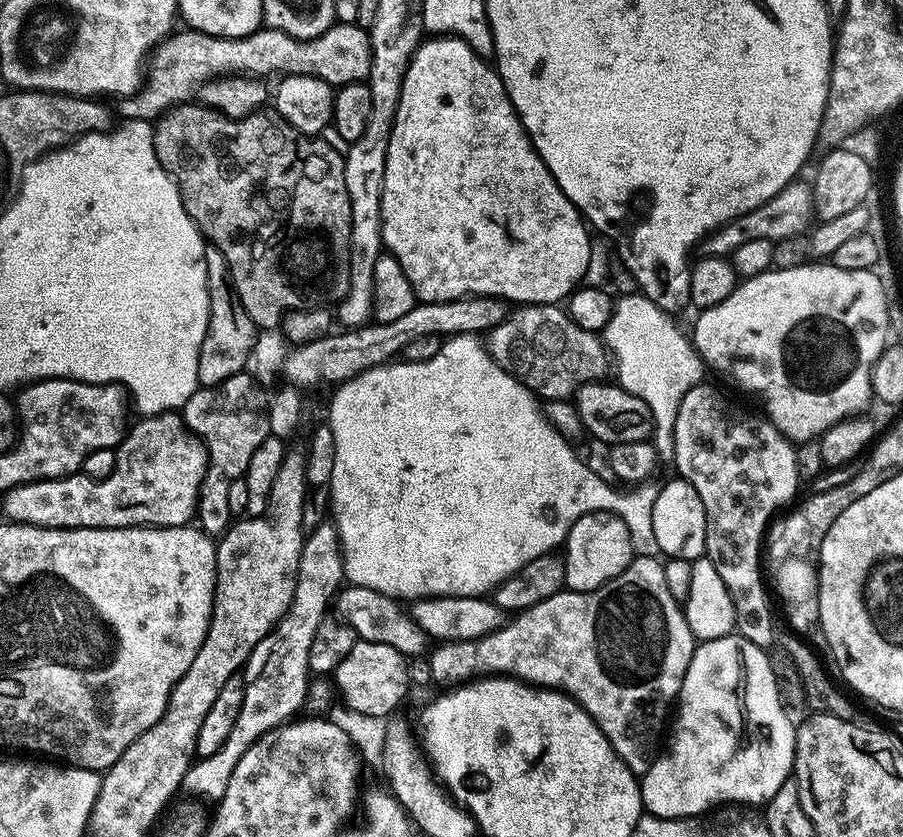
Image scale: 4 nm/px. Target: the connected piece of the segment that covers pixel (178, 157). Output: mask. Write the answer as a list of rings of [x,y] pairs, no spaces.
[[[189,102],[171,108],[154,124],[154,146],[160,165],[176,181],[184,209],[199,228],[201,236],[211,247],[222,250],[228,263],[230,283],[236,289],[236,297],[260,330],[279,329],[284,317],[290,312],[309,312],[311,308],[335,306],[346,298],[350,290],[350,194],[346,194],[346,174],[341,149],[331,148],[322,140],[324,138],[304,135],[294,125],[288,124],[283,117],[277,114],[267,116],[265,112],[259,110],[241,120],[229,120],[213,108],[205,107],[199,102]]]

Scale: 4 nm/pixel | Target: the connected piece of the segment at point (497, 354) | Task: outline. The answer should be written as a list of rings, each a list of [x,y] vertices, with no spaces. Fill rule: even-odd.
[[[526,304],[509,311],[505,320],[486,333],[486,347],[495,364],[544,400],[575,397],[583,384],[599,381],[610,368],[603,339],[582,330],[563,307],[555,304]]]

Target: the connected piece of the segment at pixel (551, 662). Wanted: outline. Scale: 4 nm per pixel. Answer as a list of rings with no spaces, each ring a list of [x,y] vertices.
[[[636,556],[618,578],[606,582],[598,590],[561,590],[524,612],[515,613],[495,632],[477,640],[437,643],[426,659],[432,680],[444,684],[440,686],[459,686],[473,678],[503,674],[542,688],[555,688],[572,697],[588,711],[590,718],[594,718],[610,746],[614,746],[618,758],[640,778],[650,770],[661,751],[660,735],[666,732],[664,719],[668,716],[668,707],[671,704],[673,707],[679,697],[682,678],[686,678],[696,646],[681,601],[676,600],[666,586],[663,563],[654,556]]]

